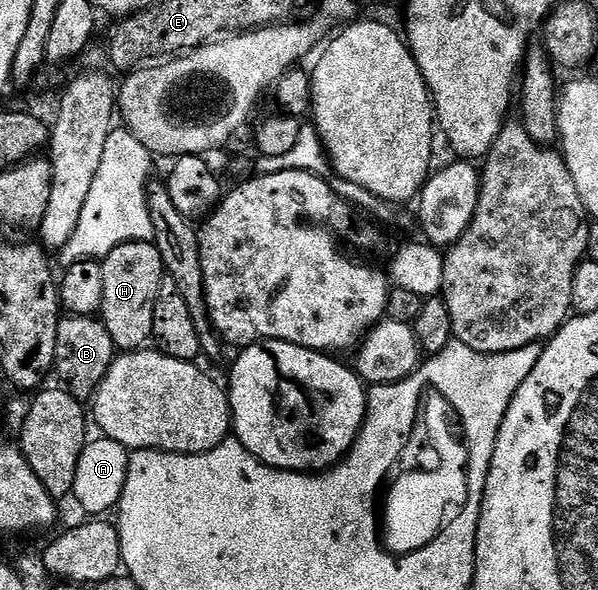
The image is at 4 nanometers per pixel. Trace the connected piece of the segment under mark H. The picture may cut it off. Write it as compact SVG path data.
M155 242L123 243L102 260L102 305L100 315L121 352L139 351L152 339L154 305L160 283L166 278L164 259Z

